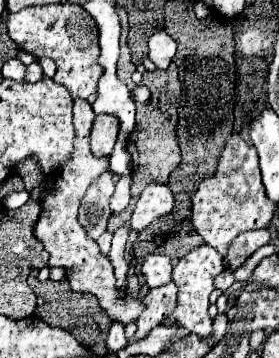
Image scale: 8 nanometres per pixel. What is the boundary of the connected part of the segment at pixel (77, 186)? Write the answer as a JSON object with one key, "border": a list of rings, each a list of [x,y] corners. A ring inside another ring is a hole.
{"border":[[[76,100],[74,108],[74,132],[76,132],[76,144],[72,150],[72,156],[56,168],[52,174],[54,186],[46,186],[44,196],[40,198],[40,216],[34,226],[34,236],[42,242],[46,252],[50,254],[48,264],[50,266],[60,266],[66,272],[66,280],[72,290],[76,292],[88,292],[94,294],[100,300],[100,306],[112,316],[114,320],[128,324],[130,320],[136,320],[144,308],[140,298],[128,298],[128,294],[120,294],[116,290],[116,276],[110,260],[100,254],[98,244],[84,232],[84,228],[78,224],[78,208],[80,200],[86,194],[88,186],[100,176],[100,172],[108,170],[108,158],[94,158],[90,152],[90,128],[94,122],[96,114],[86,100]]]}

